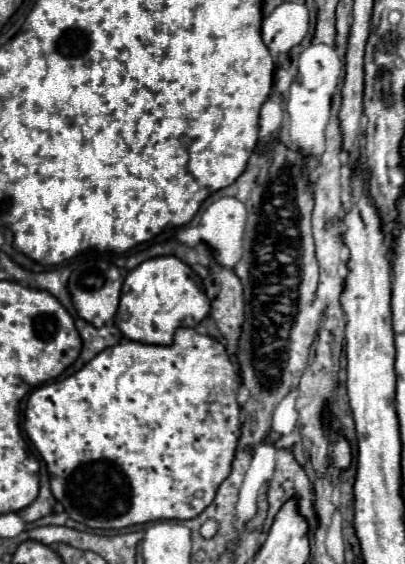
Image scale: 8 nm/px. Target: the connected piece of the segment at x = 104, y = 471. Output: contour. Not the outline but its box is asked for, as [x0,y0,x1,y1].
[25,327,239,529]

